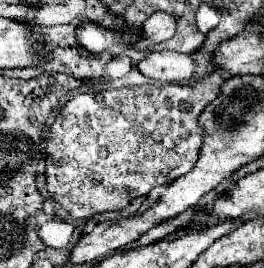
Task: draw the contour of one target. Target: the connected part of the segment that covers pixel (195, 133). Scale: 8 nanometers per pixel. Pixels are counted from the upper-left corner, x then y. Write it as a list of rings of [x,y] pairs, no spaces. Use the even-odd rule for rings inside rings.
[[[212,73],[210,77],[192,85],[140,85],[76,95],[64,105],[60,117],[50,127],[46,141],[48,193],[64,209],[68,209],[72,217],[90,219],[102,211],[118,211],[126,207],[132,197],[148,195],[150,189],[166,185],[188,173],[198,159],[204,135],[204,131],[198,127],[198,115],[216,97],[220,85],[222,79],[218,73]]]

